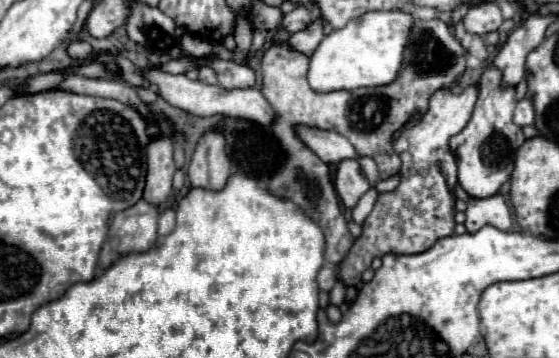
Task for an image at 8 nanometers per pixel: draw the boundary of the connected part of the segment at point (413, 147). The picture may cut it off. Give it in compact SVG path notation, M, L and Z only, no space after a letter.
M469 85L463 89L461 95L451 97L451 91L437 91L429 103L429 111L423 115L421 123L413 127L405 127L397 139L393 139L393 149L401 157L401 183L395 191L379 195L371 215L363 223L363 233L359 239L355 239L349 255L339 263L339 279L345 285L355 285L359 281L361 271L371 267L371 261L375 257L383 257L387 253L423 253L427 251L437 239L443 239L453 233L455 229L455 155L451 153L449 139L465 129L465 125L471 119L475 101L479 95L479 85Z

